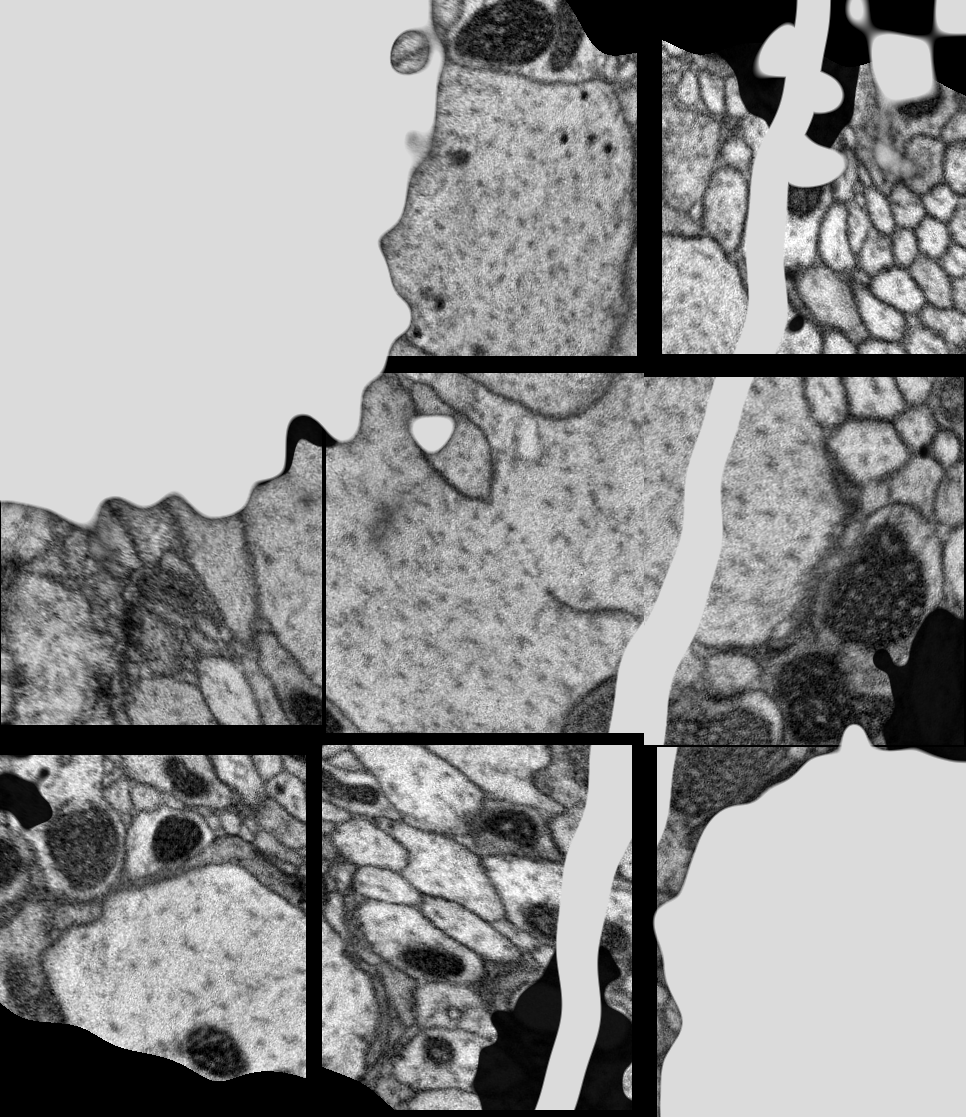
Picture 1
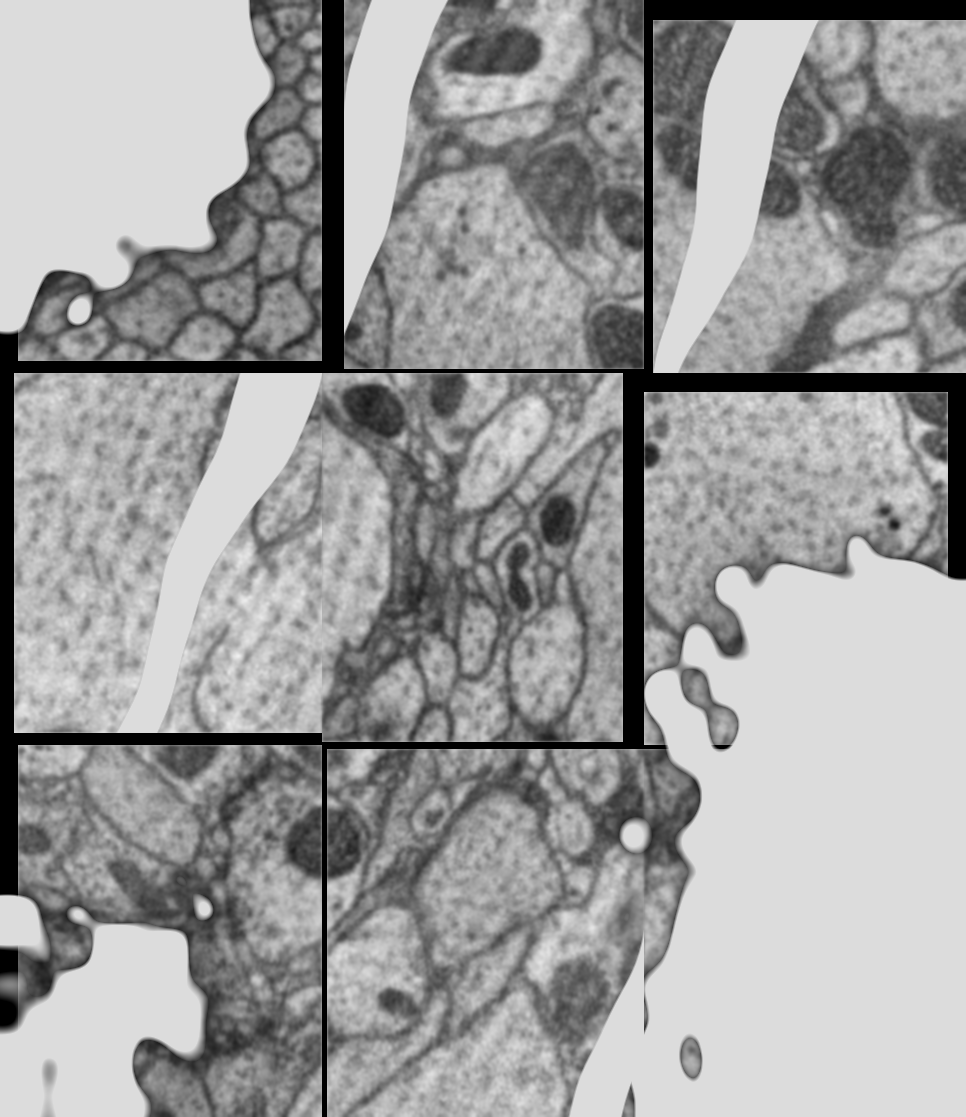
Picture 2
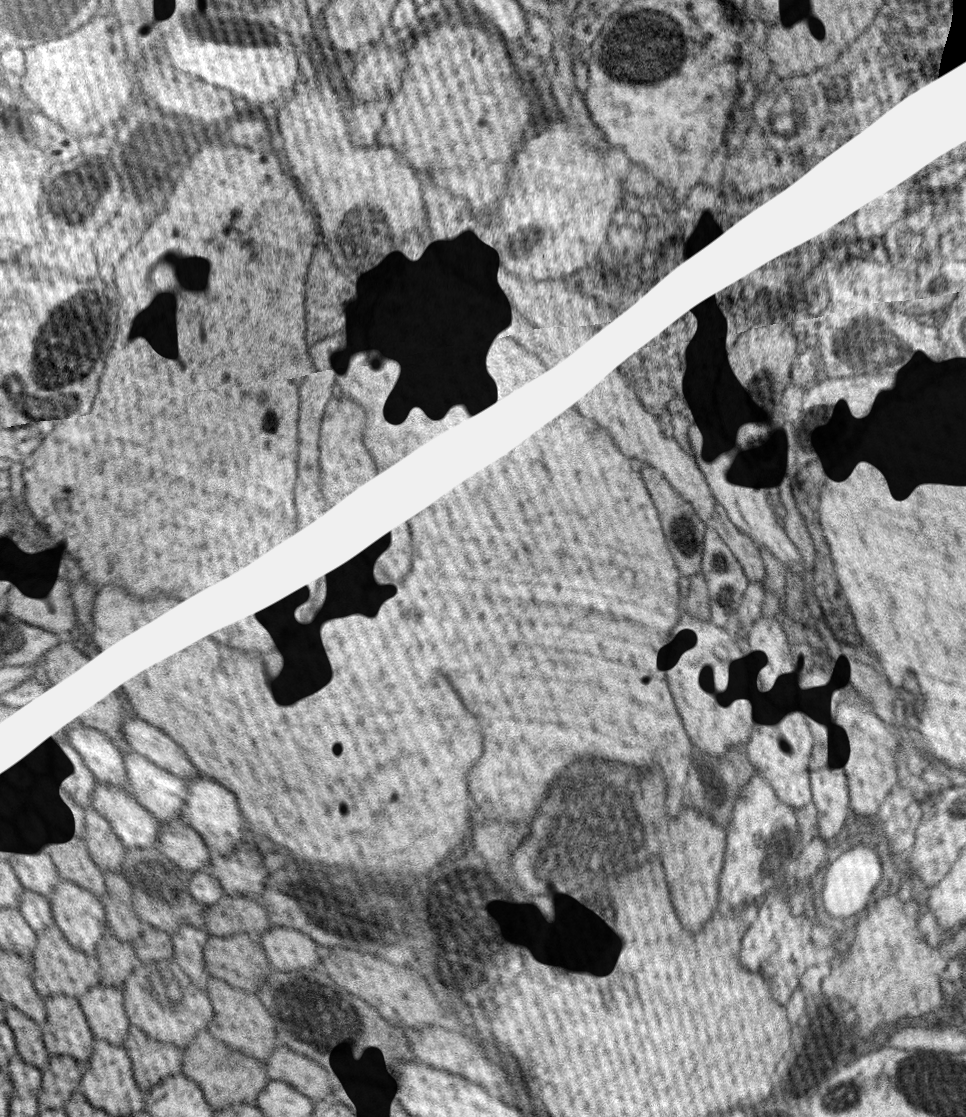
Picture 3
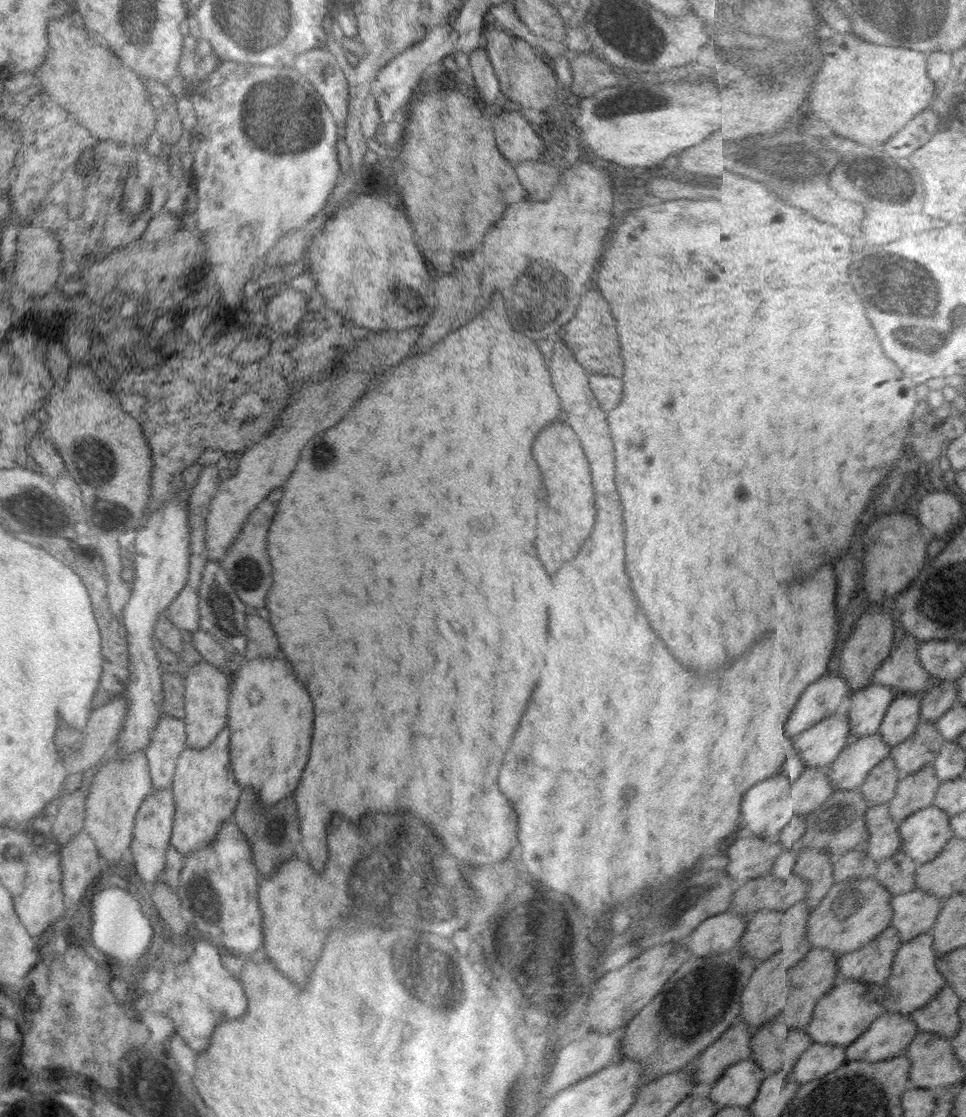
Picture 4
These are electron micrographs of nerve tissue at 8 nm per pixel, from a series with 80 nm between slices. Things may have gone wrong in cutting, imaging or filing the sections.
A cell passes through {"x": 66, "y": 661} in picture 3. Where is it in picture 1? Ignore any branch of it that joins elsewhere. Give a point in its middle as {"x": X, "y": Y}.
{"x": 831, "y": 299}

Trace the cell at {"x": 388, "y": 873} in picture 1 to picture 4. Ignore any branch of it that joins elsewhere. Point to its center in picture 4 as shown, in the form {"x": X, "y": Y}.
{"x": 168, "y": 743}

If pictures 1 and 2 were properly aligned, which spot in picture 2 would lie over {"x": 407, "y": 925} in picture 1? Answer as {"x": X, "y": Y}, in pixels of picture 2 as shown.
{"x": 404, "y": 694}

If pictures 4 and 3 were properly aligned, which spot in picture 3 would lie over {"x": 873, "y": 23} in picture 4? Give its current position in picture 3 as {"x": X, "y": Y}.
{"x": 75, "y": 15}

